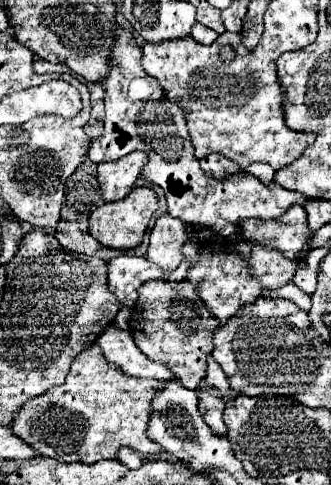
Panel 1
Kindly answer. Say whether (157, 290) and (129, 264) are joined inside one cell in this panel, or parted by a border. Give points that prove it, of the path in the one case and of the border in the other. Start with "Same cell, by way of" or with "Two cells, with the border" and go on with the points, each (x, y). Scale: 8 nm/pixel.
Two cells, with the border (132, 308), (134, 308), (134, 305), (138, 300), (139, 288), (146, 281), (160, 279), (173, 280)

